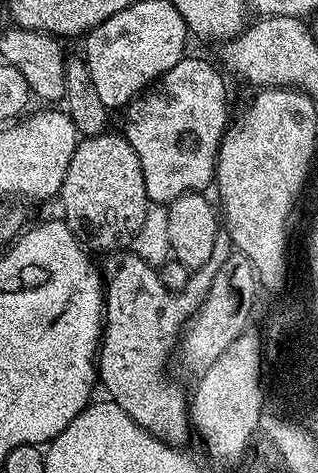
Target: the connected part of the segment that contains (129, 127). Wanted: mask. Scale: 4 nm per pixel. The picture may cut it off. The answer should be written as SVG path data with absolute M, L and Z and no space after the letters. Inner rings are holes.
M186 56L125 107L124 135L142 164L143 180L151 203L167 204L182 194L203 191L215 179L217 152L230 122L226 84L222 78L223 73L217 70L202 58Z

